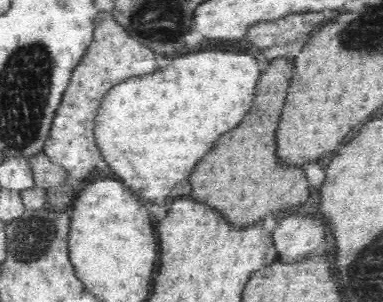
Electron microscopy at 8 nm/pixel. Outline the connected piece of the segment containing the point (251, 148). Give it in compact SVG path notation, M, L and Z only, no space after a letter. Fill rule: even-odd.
M279 56L263 70L251 110L237 128L219 136L213 148L199 160L191 174L193 196L215 206L229 222L237 226L255 224L261 216L281 210L295 209L309 198L309 180L301 166L283 166L277 158L277 126L285 94L291 84L295 60Z

